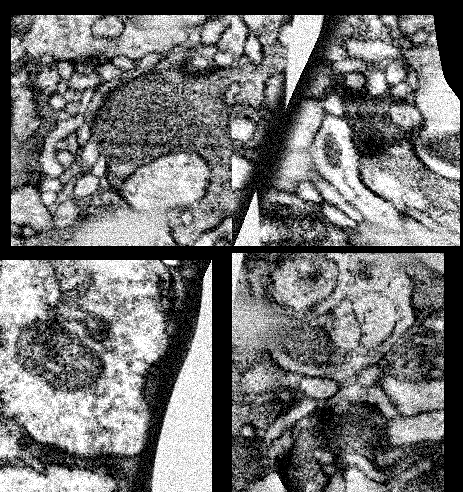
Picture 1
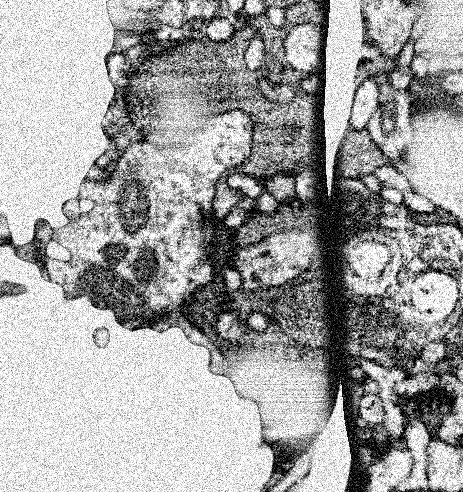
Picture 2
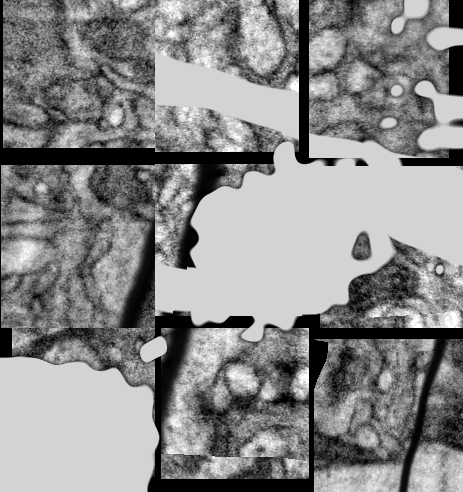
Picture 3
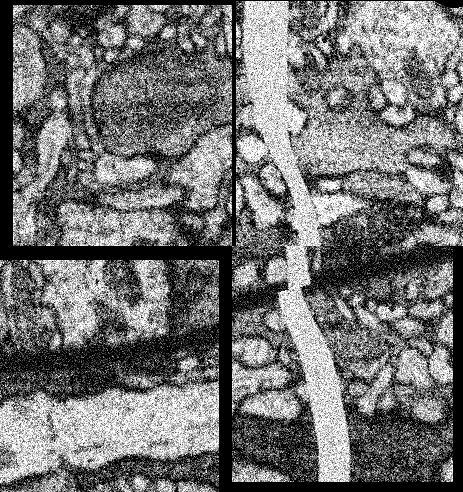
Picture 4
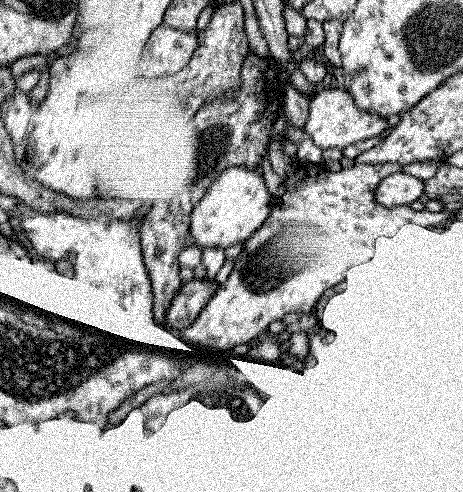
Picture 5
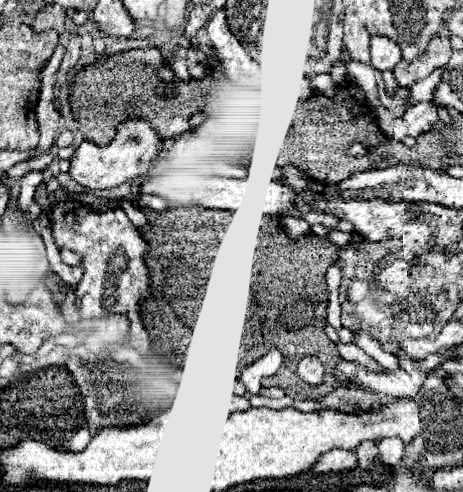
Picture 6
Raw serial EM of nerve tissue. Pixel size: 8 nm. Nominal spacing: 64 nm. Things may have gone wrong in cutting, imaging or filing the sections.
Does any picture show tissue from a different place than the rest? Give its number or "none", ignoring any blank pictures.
5

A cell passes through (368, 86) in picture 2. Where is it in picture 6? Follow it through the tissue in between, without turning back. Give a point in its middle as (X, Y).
(385, 54)

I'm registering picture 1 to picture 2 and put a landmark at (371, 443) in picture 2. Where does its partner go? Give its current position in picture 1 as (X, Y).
(300, 462)

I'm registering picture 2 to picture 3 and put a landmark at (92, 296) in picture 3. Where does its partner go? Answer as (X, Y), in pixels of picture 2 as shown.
(40, 256)

